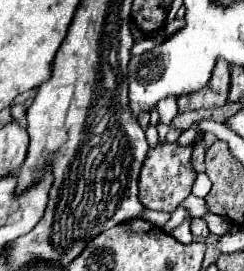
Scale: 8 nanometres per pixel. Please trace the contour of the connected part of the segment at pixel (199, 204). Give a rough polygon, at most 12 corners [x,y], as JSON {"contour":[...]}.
{"contour":[[190,194],[180,206],[193,217],[210,213],[203,198]]}

